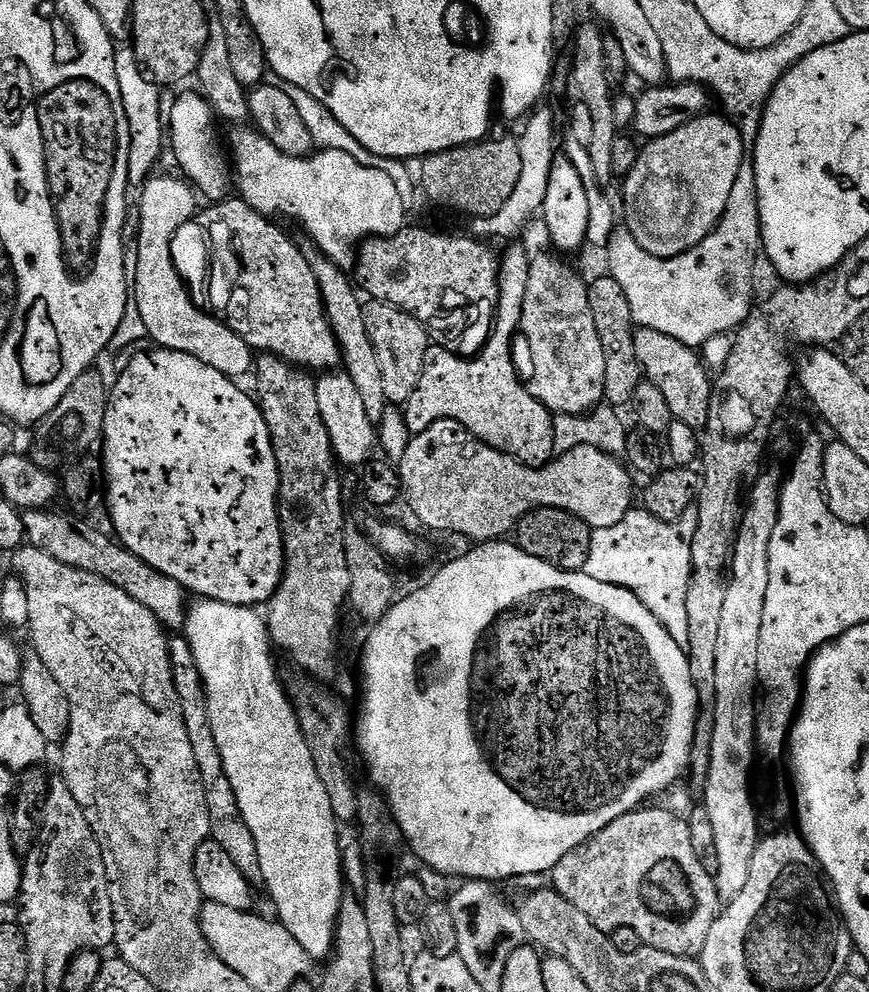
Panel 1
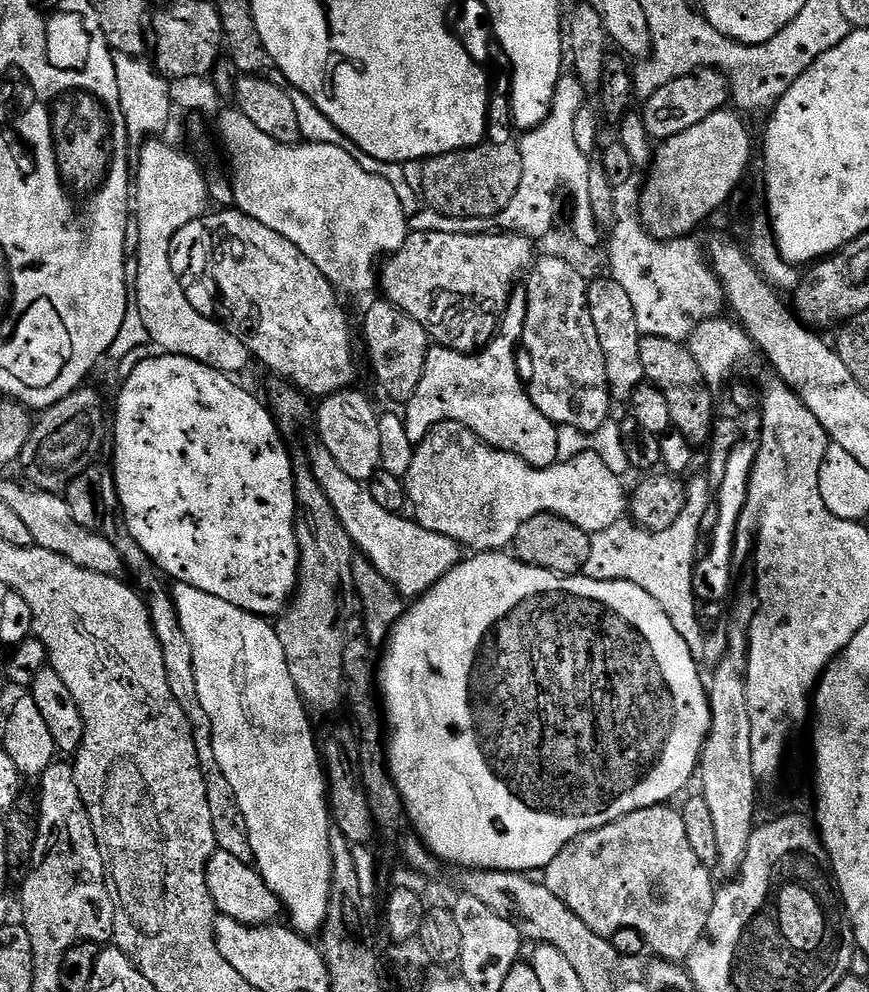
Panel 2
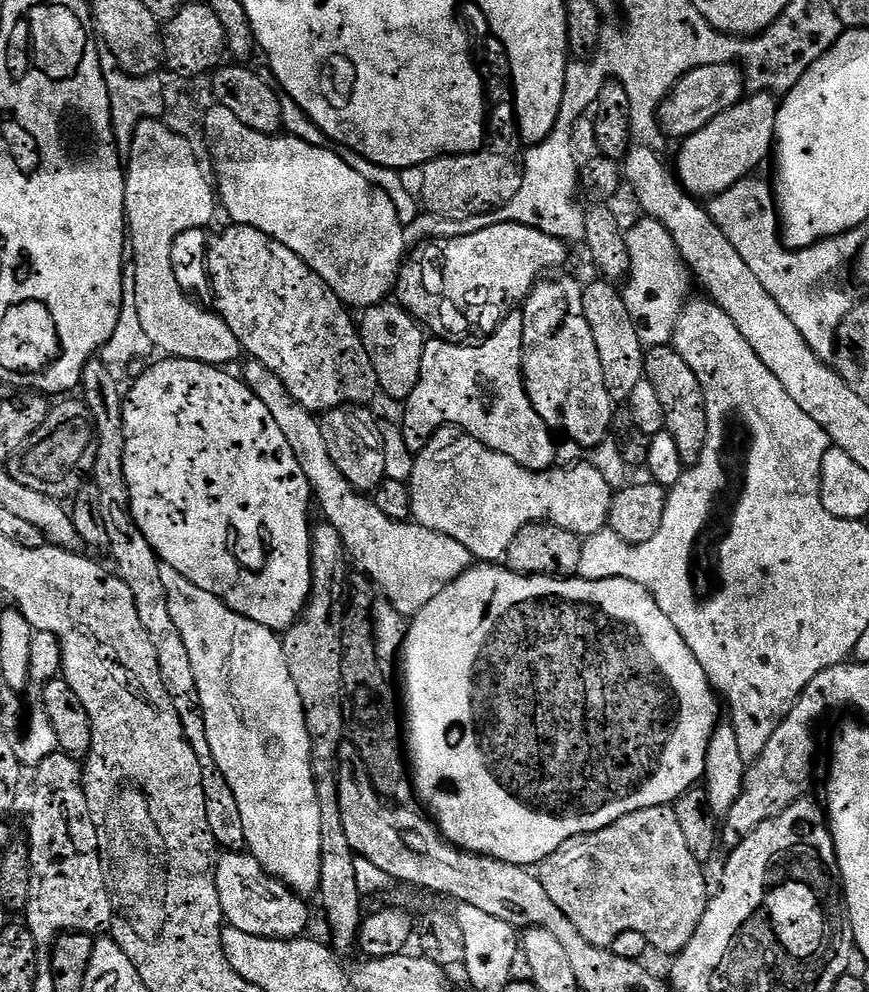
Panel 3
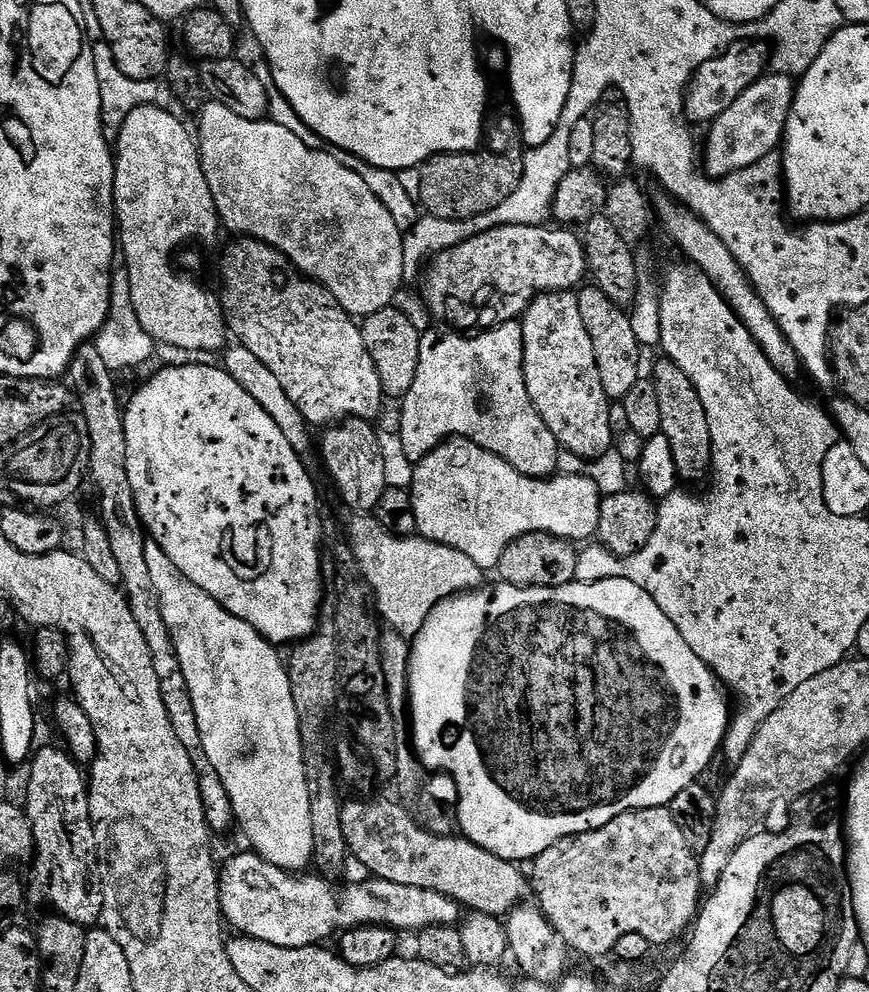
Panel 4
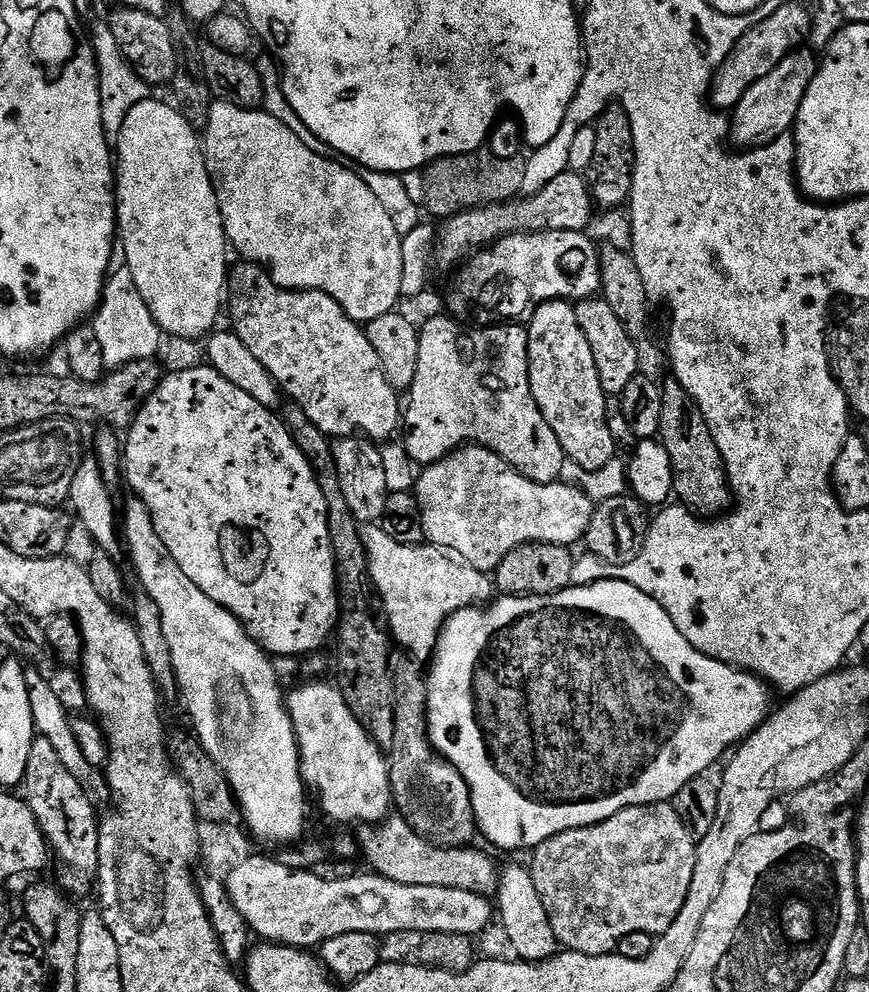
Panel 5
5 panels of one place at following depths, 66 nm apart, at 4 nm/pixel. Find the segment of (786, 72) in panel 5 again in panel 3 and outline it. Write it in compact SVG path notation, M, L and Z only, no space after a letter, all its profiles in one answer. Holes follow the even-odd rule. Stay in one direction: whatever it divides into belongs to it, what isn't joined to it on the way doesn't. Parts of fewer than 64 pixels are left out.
M752 94L730 110L718 114L714 122L702 126L693 136L683 137L676 156L674 175L689 196L711 198L730 190L739 180L757 171L764 159L771 157L776 143L778 100L772 94Z

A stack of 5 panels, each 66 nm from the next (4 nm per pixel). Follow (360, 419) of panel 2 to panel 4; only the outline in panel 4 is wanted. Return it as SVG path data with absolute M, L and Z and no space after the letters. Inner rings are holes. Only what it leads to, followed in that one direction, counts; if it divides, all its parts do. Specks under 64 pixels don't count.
M341 420L338 425L327 427L322 442L318 448L322 450L322 458L325 466L328 468L344 502L352 508L351 511L368 514L375 511L378 502L381 501L382 494L385 492L388 484L385 477L385 463L380 449L378 432L367 420Z

